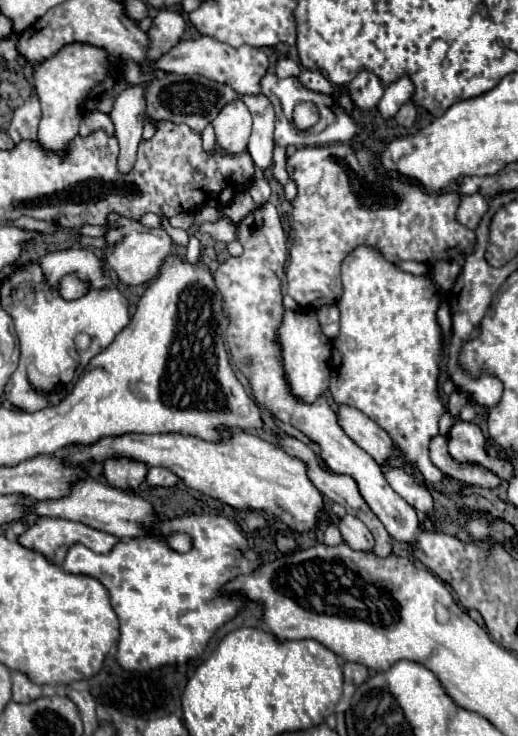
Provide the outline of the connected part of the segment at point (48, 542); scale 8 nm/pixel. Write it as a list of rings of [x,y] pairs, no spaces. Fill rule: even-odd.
[[[38,518],[38,522],[34,526],[30,526],[20,538],[18,542],[42,556],[46,556],[52,564],[56,566],[62,566],[64,562],[64,556],[68,552],[68,548],[72,544],[84,544],[86,548],[90,548],[92,552],[100,552],[100,554],[108,554],[118,542],[120,538],[108,534],[108,532],[102,532],[102,530],[96,530],[96,528],[90,528],[86,524],[80,524],[80,522],[72,522],[72,520],[64,520],[64,518]]]

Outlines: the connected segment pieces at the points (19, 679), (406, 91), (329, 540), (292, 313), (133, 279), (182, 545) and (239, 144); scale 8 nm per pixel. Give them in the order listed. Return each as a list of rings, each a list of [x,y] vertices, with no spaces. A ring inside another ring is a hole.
[[[12,672],[12,700],[14,702],[26,704],[40,696],[42,696],[42,688],[38,684],[28,680],[28,676],[24,676],[22,672]]]
[[[406,74],[406,76],[402,76],[402,78],[398,78],[386,86],[384,96],[378,102],[378,110],[384,118],[392,118],[402,104],[412,100],[412,96],[414,96],[414,82]]]
[[[329,524],[324,532],[323,543],[327,546],[336,546],[342,543],[342,537],[336,524]]]
[[[284,310],[280,328],[278,328],[278,344],[282,350],[282,368],[286,374],[288,390],[290,394],[304,402],[312,404],[318,396],[322,396],[328,390],[330,384],[330,340],[322,334],[322,328],[318,324],[316,312],[308,310]]]
[[[112,214],[108,220],[110,232],[104,236],[108,242],[108,246],[104,248],[104,264],[108,264],[108,270],[112,270],[124,284],[138,286],[148,280],[154,280],[154,276],[160,274],[160,266],[164,264],[164,260],[176,250],[172,238],[164,230],[144,228],[138,220],[124,220],[116,214]]]
[[[172,532],[172,534],[164,536],[164,540],[174,552],[188,552],[192,548],[192,538],[182,532]]]
[[[242,100],[228,102],[212,124],[216,130],[216,142],[224,152],[238,154],[246,150],[246,142],[252,132],[252,116]]]

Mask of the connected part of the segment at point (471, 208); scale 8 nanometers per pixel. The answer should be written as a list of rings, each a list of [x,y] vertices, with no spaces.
[[[472,194],[472,196],[464,196],[462,202],[460,202],[460,208],[458,208],[458,222],[470,230],[476,230],[482,216],[486,214],[488,210],[488,200],[480,194]]]

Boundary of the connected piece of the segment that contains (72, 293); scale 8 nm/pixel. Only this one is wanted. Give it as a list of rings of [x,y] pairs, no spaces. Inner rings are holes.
[[[64,276],[64,280],[60,282],[60,294],[66,300],[74,300],[76,296],[84,294],[84,284],[80,284],[80,280],[76,280],[76,276]]]

